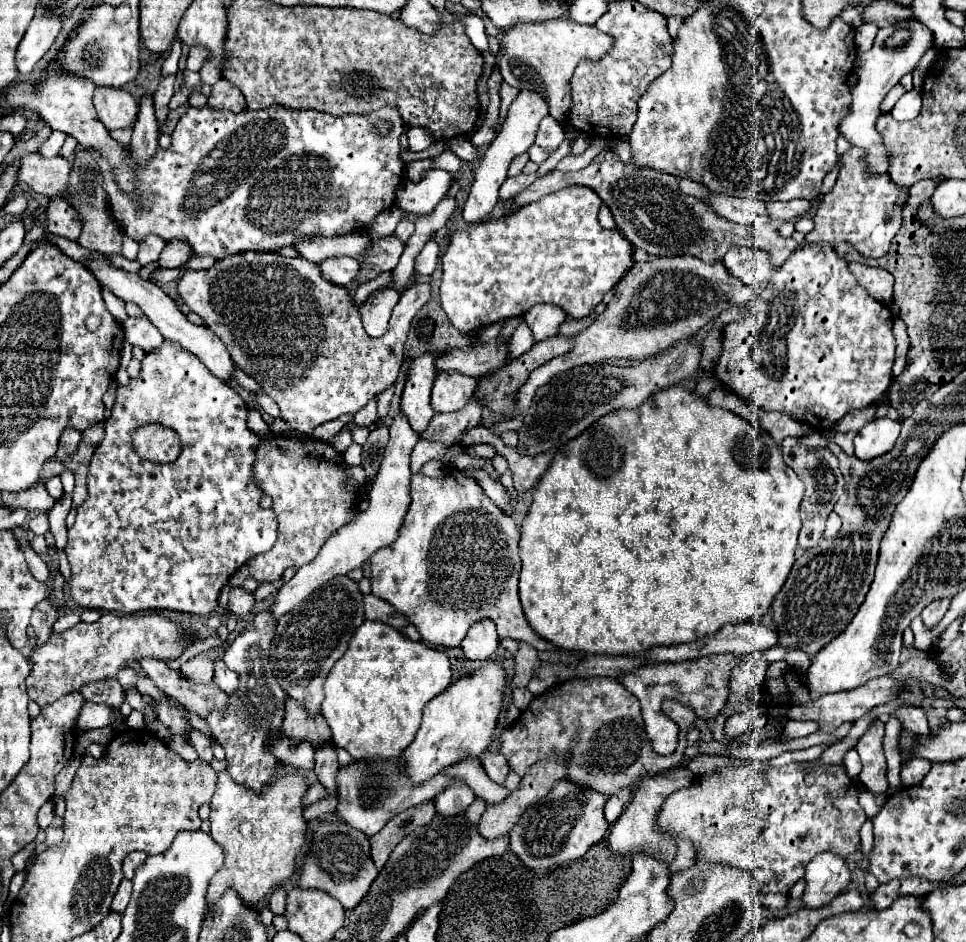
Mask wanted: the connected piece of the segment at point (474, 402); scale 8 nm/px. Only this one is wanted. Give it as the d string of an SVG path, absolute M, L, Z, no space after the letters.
M470 398L470 402L460 412L436 414L430 420L430 426L426 428L426 432L420 434L420 438L440 442L446 448L450 448L456 442L460 442L460 438L466 430L478 426L480 416L482 416L482 406L478 402L478 398Z

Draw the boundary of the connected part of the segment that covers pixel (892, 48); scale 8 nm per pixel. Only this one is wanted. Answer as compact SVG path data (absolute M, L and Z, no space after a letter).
M902 20L896 26L886 26L878 32L874 46L858 54L856 58L856 74L858 74L858 84L852 88L852 104L848 116L840 122L838 132L844 136L852 146L864 150L866 158L864 162L868 164L868 172L872 174L886 174L888 172L888 148L884 146L884 140L876 132L876 122L880 118L880 104L884 96L900 82L900 78L908 72L914 70L922 54L932 48L934 36L932 32L918 20Z

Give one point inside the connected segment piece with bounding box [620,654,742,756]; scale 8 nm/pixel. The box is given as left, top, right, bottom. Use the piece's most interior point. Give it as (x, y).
(702, 684)

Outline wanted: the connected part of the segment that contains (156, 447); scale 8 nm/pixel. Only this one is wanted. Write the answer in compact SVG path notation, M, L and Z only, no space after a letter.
M146 424L132 434L134 448L144 460L172 462L180 454L178 434L160 424Z

